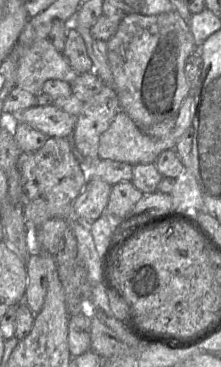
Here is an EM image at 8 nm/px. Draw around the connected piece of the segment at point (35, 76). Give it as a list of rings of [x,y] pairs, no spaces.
[[[48,39],[36,42],[22,56],[16,77],[16,86],[38,96],[47,80],[57,79],[71,83],[79,74],[68,64]]]

